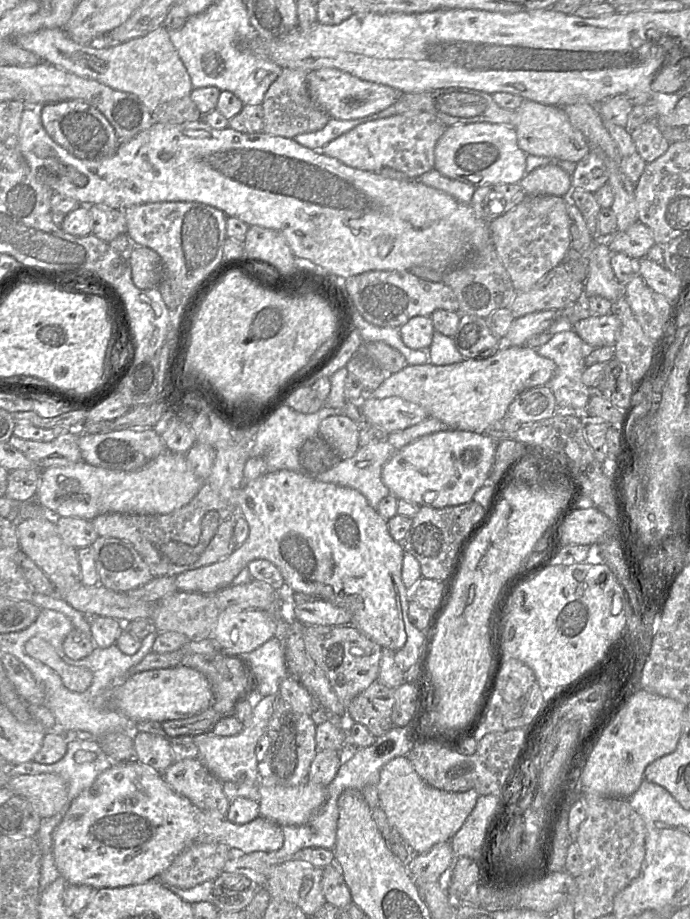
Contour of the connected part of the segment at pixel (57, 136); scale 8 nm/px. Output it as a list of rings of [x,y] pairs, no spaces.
[[[81,100],[47,103],[39,107],[42,125],[58,145],[79,159],[100,159],[113,156],[121,141],[107,118],[93,105]]]

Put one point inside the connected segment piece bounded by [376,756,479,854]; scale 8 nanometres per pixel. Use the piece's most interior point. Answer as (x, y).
(424, 816)

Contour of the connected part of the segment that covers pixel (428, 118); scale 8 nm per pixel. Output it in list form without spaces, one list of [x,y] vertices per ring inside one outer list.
[[[428,112],[396,114],[360,124],[317,151],[359,170],[379,172],[390,168],[402,172],[409,179],[418,179],[434,169],[435,146],[445,128],[442,122]]]

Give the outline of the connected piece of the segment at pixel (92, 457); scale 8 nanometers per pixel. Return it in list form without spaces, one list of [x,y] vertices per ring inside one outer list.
[[[124,429],[96,434],[81,434],[78,446],[82,461],[110,470],[136,471],[167,449],[160,435],[153,429],[134,431]]]

